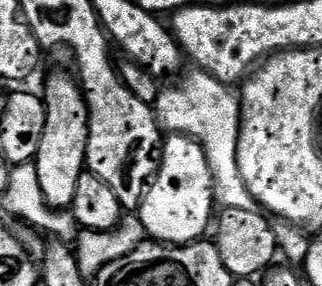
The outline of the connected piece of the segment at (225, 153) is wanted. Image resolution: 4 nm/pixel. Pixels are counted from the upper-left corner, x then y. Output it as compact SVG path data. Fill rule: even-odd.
M193 71L175 89L163 88L156 102L158 124L167 134L182 134L198 141L207 156L214 180L214 199L222 209L250 211L258 204L248 191L238 166L238 140L242 126L242 110L229 88L212 75Z

